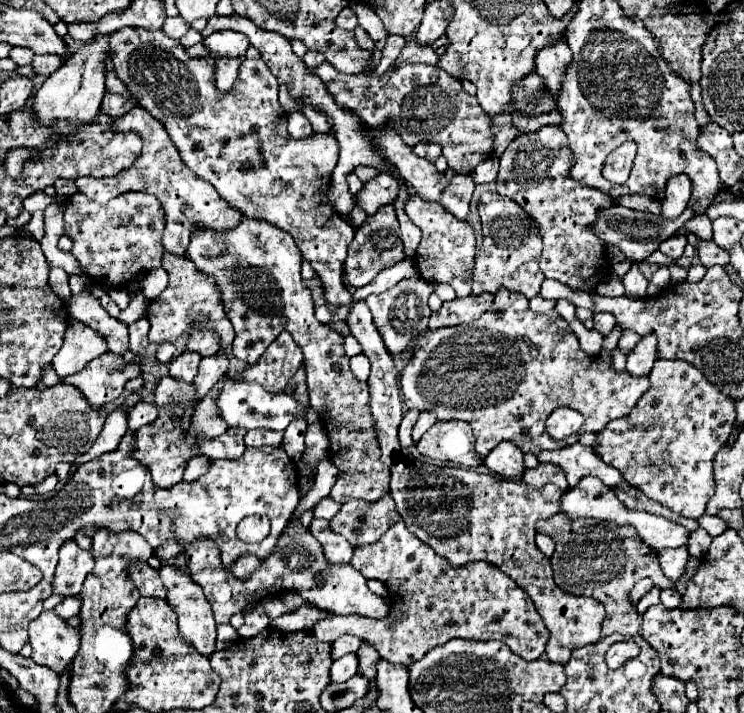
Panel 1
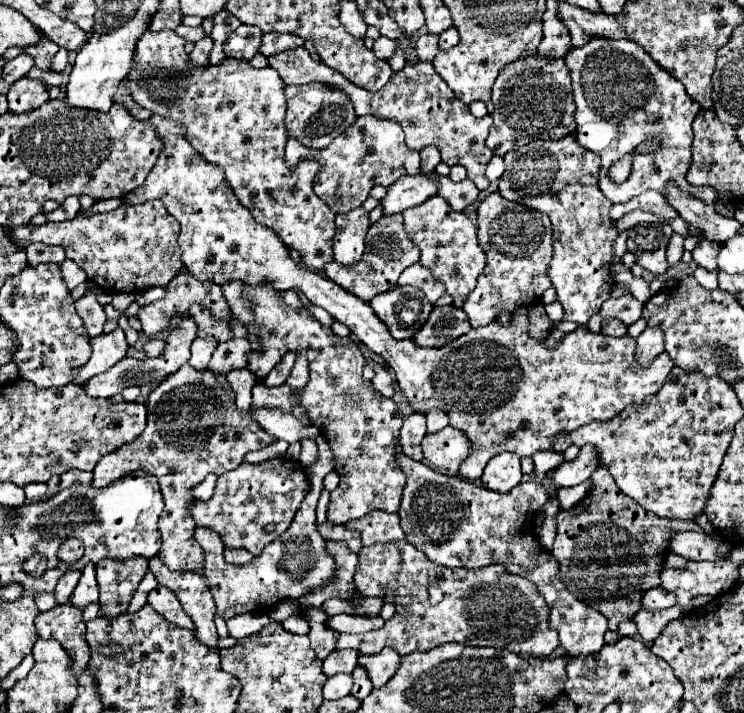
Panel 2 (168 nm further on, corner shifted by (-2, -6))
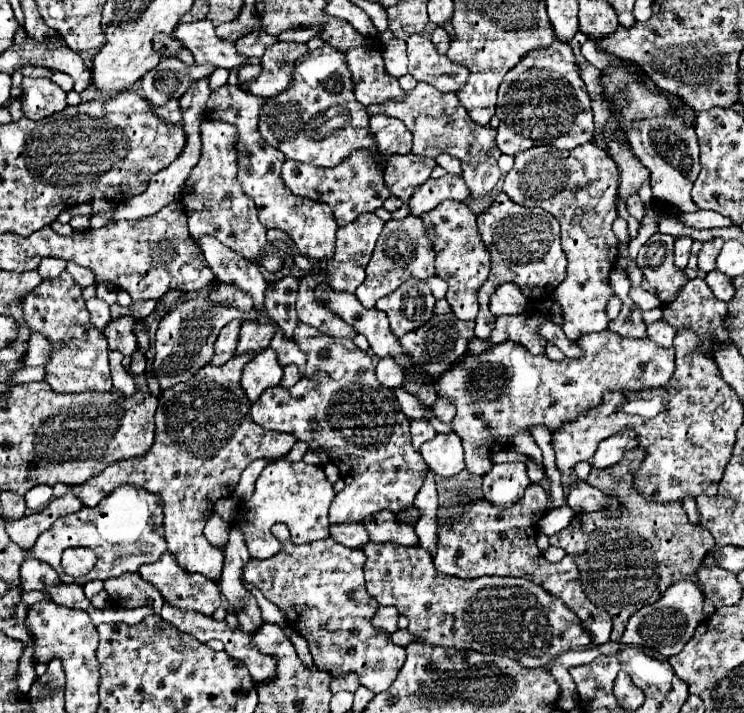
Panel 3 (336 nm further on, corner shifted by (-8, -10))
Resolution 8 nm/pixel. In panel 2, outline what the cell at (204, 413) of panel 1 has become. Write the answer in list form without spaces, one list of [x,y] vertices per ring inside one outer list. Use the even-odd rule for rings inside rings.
[[[247,368],[243,370],[233,370],[227,374],[227,380],[231,384],[231,390],[235,394],[235,406],[237,412],[247,412],[251,406],[251,388],[255,386],[257,378],[253,372],[249,372]]]

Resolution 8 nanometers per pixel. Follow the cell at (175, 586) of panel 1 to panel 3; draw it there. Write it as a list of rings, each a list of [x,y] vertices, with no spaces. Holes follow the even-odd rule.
[[[165,552],[153,564],[143,564],[143,568],[139,568],[139,576],[143,576],[143,580],[151,582],[161,592],[163,600],[175,608],[199,610],[205,616],[211,616],[221,606],[221,592],[219,592],[217,584],[213,580],[207,580],[205,576],[183,572],[183,568],[179,568],[179,564],[175,564],[175,558],[169,552]]]

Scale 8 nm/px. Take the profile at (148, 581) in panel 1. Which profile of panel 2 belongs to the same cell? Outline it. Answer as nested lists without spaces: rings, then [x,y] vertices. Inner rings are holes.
[[[157,586],[155,590],[149,592],[147,602],[161,614],[165,616],[169,622],[181,626],[181,628],[189,628],[193,630],[193,622],[189,620],[189,616],[183,612],[177,596],[173,592],[169,592],[165,586]]]

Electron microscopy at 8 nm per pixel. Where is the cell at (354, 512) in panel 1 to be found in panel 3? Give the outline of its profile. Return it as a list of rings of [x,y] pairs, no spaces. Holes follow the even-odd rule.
[[[387,510],[371,514],[363,520],[365,530],[373,542],[395,542],[401,546],[417,546],[417,534],[409,524],[399,524]]]

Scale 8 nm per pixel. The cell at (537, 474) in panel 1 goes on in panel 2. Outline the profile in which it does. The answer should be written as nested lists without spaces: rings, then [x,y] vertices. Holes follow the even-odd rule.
[[[583,446],[579,456],[573,462],[563,462],[551,472],[551,484],[555,488],[567,488],[577,486],[583,480],[587,480],[593,470],[599,466],[597,462],[597,450],[593,446]]]

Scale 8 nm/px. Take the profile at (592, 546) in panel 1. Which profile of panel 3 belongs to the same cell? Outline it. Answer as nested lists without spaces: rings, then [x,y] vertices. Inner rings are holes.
[[[635,448],[631,452],[625,452],[619,464],[613,464],[611,468],[603,468],[599,472],[591,470],[591,476],[587,478],[591,486],[617,486],[617,498],[623,500],[625,506],[621,518],[605,518],[603,512],[577,514],[565,530],[549,536],[549,542],[553,546],[563,548],[575,558],[581,570],[583,590],[587,598],[611,614],[611,642],[617,642],[623,636],[625,624],[633,612],[659,600],[673,582],[697,582],[695,572],[699,570],[705,554],[715,544],[711,532],[689,522],[681,502],[655,504],[653,500],[647,500],[635,492],[635,468],[639,468],[645,456],[647,452],[643,452],[643,448]]]

